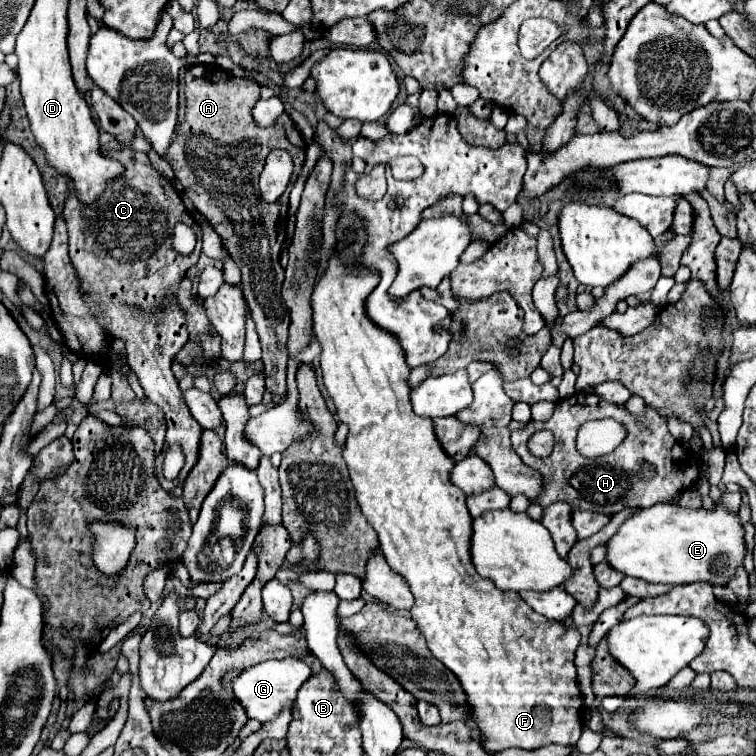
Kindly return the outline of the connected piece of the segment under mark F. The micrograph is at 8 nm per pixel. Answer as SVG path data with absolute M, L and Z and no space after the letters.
M334 248L330 260L328 260L328 268L322 274L322 278L316 282L314 292L312 292L312 332L314 338L320 344L320 368L322 368L322 376L324 376L324 386L336 406L336 416L340 418L340 422L348 424L350 432L344 444L344 460L348 464L350 470L350 480L356 488L356 496L358 496L358 504L362 508L362 514L366 516L366 520L370 520L370 524L374 526L374 530L378 532L378 540L380 540L380 550L384 554L384 558L388 560L388 564L402 574L408 584L410 584L410 592L414 594L414 606L410 608L410 618L416 622L418 630L424 634L426 644L430 648L430 652L434 656L438 656L438 660L450 668L464 692L468 694L468 702L472 706L472 720L478 724L478 732L484 738L486 750L490 752L500 752L512 746L518 748L526 748L526 750L536 750L548 744L562 744L562 746L570 746L576 744L580 740L582 734L582 724L580 724L580 712L582 712L582 696L576 688L576 668L574 668L574 652L576 646L580 644L580 634L576 628L566 628L562 622L550 620L548 626L548 618L534 612L516 592L500 592L496 590L496 586L492 584L492 580L486 580L482 576L478 576L474 564L472 564L472 556L470 556L470 540L472 540L472 516L466 508L466 494L452 484L450 480L450 472L452 466L456 464L454 460L450 460L450 456L446 456L446 452L442 452L442 446L438 444L438 438L434 436L434 422L426 420L426 418L418 418L414 416L414 410L410 408L410 384L408 384L408 376L410 376L410 366L406 364L406 356L402 352L400 340L396 340L394 334L378 328L368 316L366 316L366 296L370 296L370 292L378 286L378 272L366 272L366 268L354 268L354 262L340 262L342 256L338 256L338 248Z

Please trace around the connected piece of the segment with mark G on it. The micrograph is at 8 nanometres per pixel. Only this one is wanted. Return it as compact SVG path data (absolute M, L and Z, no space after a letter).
M282 658L282 660L266 660L234 678L232 690L236 698L246 708L246 714L258 722L272 722L284 708L294 708L298 688L312 676L312 668L298 658Z

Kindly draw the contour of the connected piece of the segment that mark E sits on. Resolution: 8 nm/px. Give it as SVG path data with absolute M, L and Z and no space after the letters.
M724 492L716 508L682 508L672 504L654 504L628 518L618 534L608 542L606 560L626 576L642 578L652 584L708 582L726 586L744 564L746 540L738 516L740 494Z

